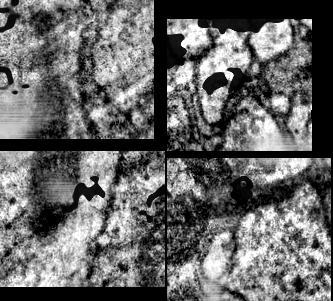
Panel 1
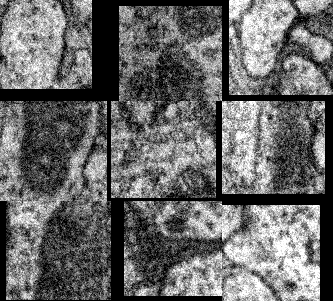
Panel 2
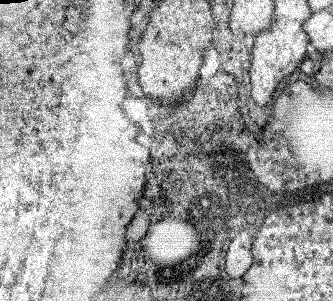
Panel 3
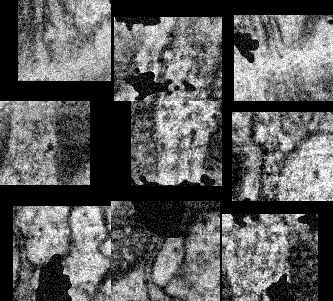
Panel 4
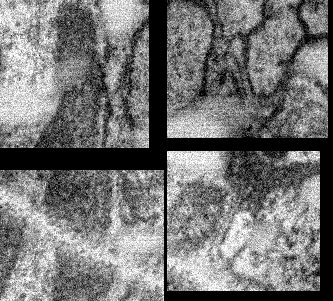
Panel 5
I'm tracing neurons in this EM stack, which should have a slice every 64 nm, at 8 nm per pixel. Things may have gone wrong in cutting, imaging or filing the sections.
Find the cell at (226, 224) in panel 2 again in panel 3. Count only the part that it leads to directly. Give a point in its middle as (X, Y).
(239, 258)

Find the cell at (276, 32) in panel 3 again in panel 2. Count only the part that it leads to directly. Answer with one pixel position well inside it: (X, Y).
(263, 31)

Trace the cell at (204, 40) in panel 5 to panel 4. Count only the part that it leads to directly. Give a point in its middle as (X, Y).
(314, 181)

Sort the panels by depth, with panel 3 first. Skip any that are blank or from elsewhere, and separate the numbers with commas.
3, 1, 4, 5, 2

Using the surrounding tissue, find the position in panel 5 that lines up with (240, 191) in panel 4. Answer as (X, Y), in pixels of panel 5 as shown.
(91, 56)

